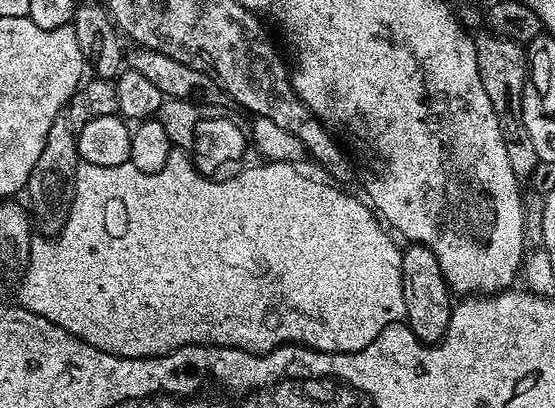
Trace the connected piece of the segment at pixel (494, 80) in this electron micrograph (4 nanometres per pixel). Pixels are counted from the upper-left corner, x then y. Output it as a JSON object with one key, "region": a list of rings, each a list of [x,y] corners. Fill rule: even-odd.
{"region":[[[491,32],[476,34],[474,41],[476,44],[476,59],[478,60],[478,76],[482,76],[482,86],[486,88],[486,94],[492,98],[500,114],[500,124],[504,127],[504,143],[506,152],[510,156],[510,168],[517,177],[524,178],[531,175],[535,169],[538,159],[534,144],[528,139],[528,134],[524,131],[524,123],[518,117],[517,111],[522,106],[522,95],[524,87],[528,81],[528,59],[526,50],[521,43],[511,42],[502,36]],[[504,93],[508,93],[508,98]],[[509,106],[512,110],[504,111]]]}

